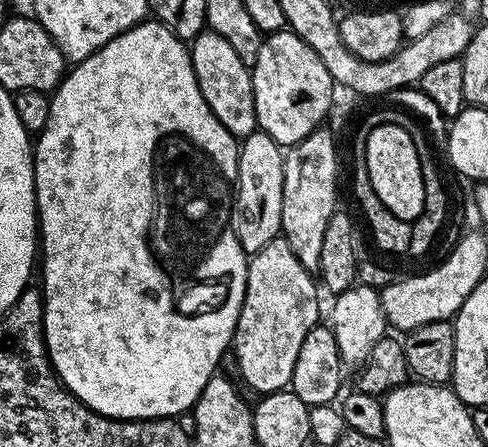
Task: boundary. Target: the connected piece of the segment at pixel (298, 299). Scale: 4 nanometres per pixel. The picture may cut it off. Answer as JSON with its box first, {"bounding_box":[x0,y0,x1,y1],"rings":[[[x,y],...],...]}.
{"bounding_box":[231,235,319,394],"rings":[[[282,235],[267,242],[263,250],[252,253],[248,265],[245,297],[231,351],[237,356],[241,379],[246,385],[249,383],[257,394],[280,392],[289,388],[295,358],[299,358],[299,346],[303,346],[307,330],[319,323],[318,285],[299,258],[291,254],[291,246],[287,246]]]}

